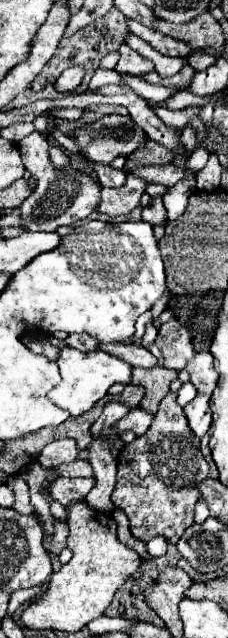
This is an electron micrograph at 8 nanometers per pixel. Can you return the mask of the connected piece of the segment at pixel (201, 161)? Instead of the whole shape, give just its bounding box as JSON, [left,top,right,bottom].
[186,148,208,172]

